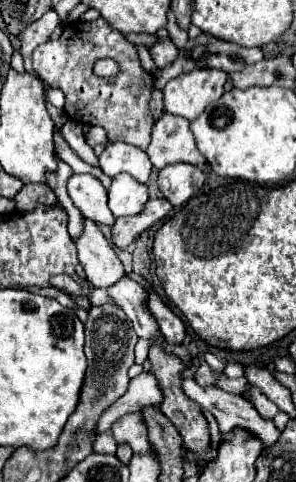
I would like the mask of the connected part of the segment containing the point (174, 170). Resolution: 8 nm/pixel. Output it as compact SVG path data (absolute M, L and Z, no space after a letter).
M170 164L160 170L158 186L166 200L174 206L182 206L204 186L204 174L192 164Z

